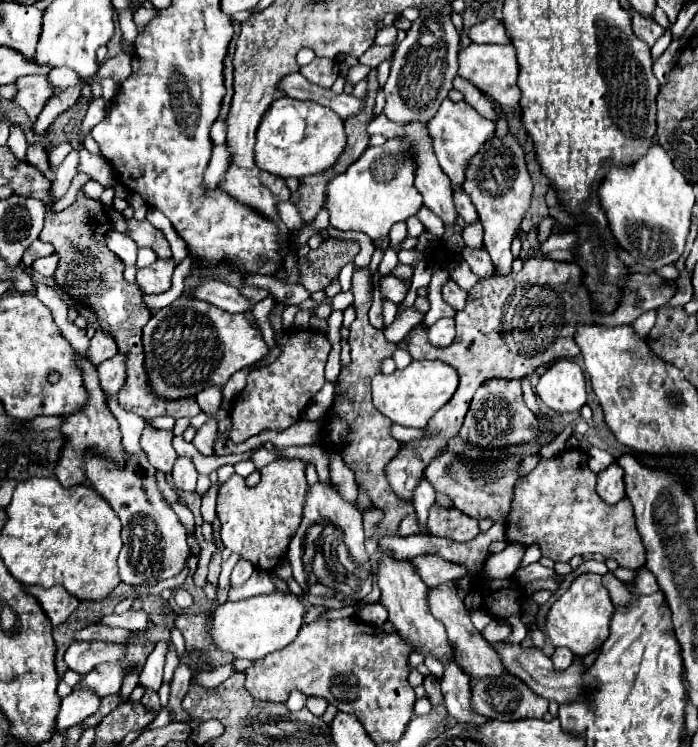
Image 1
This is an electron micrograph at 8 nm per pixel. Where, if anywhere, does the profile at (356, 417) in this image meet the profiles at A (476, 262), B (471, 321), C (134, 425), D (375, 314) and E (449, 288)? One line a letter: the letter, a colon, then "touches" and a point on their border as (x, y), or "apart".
A: apart
B: touches (389, 482)
C: apart
D: touches (368, 315)
E: apart

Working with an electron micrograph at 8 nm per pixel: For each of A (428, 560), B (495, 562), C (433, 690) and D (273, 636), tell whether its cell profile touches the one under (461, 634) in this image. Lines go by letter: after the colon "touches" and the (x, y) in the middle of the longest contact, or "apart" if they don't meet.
A: touches (442, 583)
B: apart
C: apart
D: apart

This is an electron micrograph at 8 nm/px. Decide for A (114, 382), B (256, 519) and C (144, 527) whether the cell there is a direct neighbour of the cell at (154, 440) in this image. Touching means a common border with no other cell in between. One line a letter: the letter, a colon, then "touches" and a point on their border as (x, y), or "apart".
A: apart
B: apart
C: touches (149, 461)

